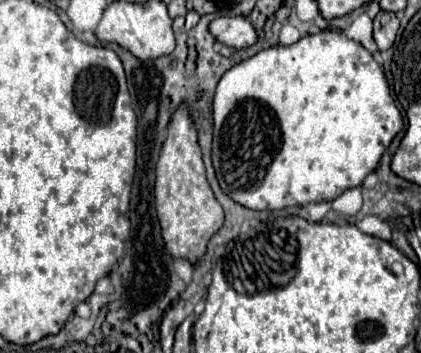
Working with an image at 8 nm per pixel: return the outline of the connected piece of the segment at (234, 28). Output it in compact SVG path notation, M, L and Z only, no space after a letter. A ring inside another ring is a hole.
M221 16L221 18L215 18L209 24L209 30L215 36L215 40L223 42L225 46L237 48L237 50L253 46L259 40L257 32L255 32L255 28L253 28L253 24L249 22L247 16Z

